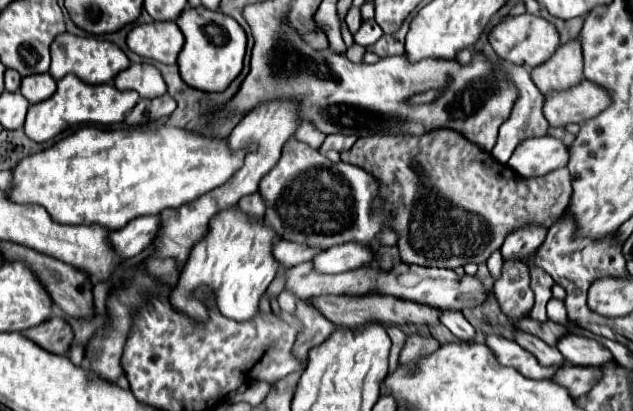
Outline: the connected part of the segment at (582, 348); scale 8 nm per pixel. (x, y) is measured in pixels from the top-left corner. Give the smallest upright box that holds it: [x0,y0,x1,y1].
[557,333,613,367]

